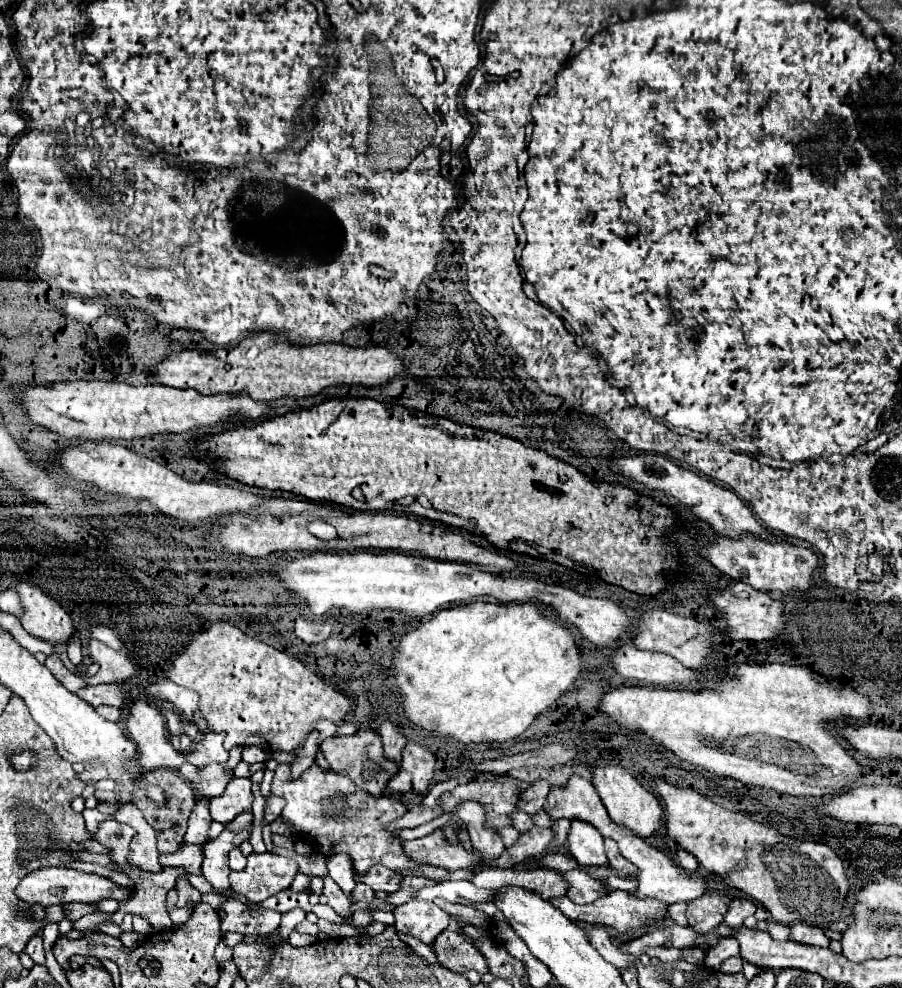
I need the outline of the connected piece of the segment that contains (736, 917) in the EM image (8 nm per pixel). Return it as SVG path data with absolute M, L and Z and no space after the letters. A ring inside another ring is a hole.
M735 898L731 904L729 904L729 910L727 910L727 916L725 916L725 924L735 928L735 926L743 926L743 920L751 914L755 914L757 906L751 902L751 900L745 900L745 898Z

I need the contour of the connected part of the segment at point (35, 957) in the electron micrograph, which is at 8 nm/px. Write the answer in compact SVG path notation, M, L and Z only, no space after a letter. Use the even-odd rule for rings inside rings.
M33 936L25 948L25 952L31 956L31 960L35 964L45 964L45 948L43 948L43 940L41 936Z

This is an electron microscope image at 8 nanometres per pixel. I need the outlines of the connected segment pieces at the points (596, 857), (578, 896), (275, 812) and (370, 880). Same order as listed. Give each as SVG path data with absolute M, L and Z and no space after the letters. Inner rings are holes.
M573 820L569 830L569 852L583 866L605 866L607 856L603 850L603 836L591 824Z
M571 870L571 872L563 874L563 876L569 882L567 896L575 904L593 904L593 900L599 900L601 896L609 894L607 886L603 886L599 880L583 874L581 870Z
M269 796L265 805L265 823L271 823L277 819L285 806L285 801L276 796Z
M377 864L377 866L369 868L369 872L367 872L365 876L355 874L355 880L369 884L371 888L375 888L375 892L377 892L377 890L395 892L395 890L399 890L399 884L401 884L403 876L397 874L397 872L393 872L393 870L389 870L389 868L385 868L385 866L379 866L379 864Z

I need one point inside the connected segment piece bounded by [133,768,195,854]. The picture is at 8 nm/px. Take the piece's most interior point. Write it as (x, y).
(170, 823)

